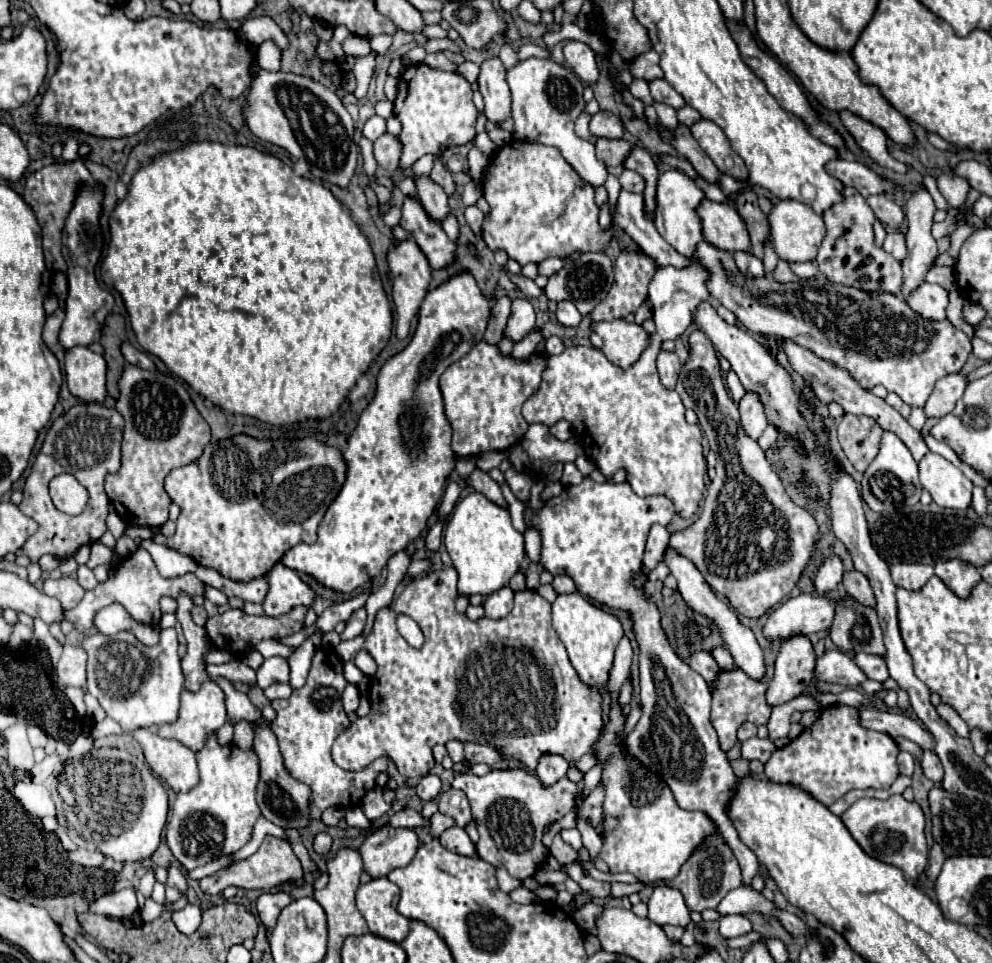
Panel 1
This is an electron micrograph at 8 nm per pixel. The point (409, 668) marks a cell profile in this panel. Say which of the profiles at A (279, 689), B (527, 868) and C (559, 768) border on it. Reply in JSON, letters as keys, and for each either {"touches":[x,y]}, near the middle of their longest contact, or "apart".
{"A":"apart","B":{"touches":[528,768]},"C":{"touches":[552,753]}}

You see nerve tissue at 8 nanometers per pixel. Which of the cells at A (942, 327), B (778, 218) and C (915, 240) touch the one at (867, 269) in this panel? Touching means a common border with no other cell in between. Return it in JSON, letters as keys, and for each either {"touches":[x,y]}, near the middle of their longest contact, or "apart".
{"A":{"touches":[857,287]},"B":{"touches":[823,238]},"C":{"touches":[902,277]}}

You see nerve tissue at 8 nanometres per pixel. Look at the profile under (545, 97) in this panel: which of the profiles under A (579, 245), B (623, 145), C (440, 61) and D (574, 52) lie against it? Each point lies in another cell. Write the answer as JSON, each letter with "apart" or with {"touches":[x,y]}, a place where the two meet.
{"A":{"touches":[561,155]},"B":{"touches":[598,159]},"C":"apart","D":{"touches":[574,72]}}

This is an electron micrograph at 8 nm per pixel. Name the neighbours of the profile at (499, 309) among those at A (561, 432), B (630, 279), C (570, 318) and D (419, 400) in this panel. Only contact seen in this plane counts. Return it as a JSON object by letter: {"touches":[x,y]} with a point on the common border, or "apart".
{"A":"apart","B":"apart","C":"apart","D":{"touches":[488,319]}}

